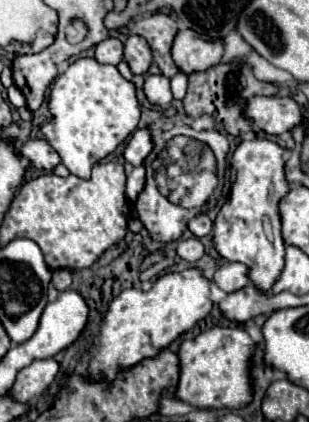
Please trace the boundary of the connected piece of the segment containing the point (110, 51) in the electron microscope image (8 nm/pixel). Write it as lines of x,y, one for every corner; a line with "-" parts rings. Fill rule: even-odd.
106,38
102,42
96,44
96,60
100,64
112,64
118,66
118,62
122,60
122,42
118,38

